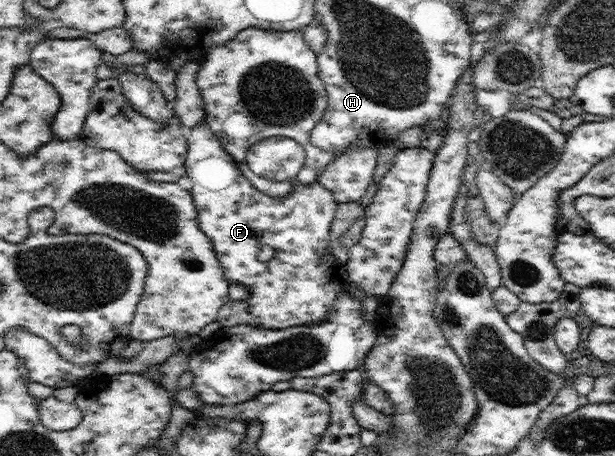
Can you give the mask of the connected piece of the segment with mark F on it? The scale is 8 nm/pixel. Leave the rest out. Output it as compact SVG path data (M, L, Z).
M207 121L195 125L187 137L186 174L192 183L191 198L197 209L200 230L212 241L217 258L230 282L244 284L250 291L248 302L228 301L218 312L222 328L253 325L264 329L286 329L297 325L325 322L340 290L347 285L345 264L341 264L329 248L330 223L338 203L322 184L300 184L284 199L272 199L255 189L240 172L237 162L224 149Z

